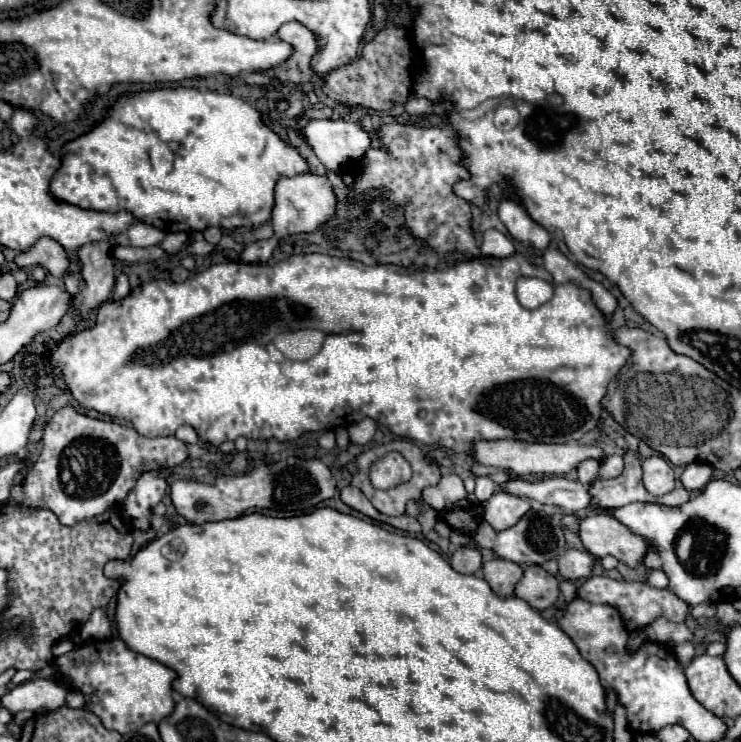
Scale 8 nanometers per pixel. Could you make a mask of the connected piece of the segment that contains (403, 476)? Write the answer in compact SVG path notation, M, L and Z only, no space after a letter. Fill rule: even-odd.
M390 452L372 466L370 480L376 488L386 490L386 488L406 482L410 478L410 474L412 474L412 470L410 470L408 462L398 452Z

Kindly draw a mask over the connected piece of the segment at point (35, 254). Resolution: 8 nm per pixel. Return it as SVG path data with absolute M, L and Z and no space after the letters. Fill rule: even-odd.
M41 237L30 250L18 254L14 258L18 266L32 266L32 264L42 264L52 276L60 278L66 274L70 260L64 252L64 248L49 237Z

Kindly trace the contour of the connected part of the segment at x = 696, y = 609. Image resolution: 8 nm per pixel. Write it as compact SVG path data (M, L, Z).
M705 602L697 606L692 607L691 615L694 619L699 619L702 617L712 619L715 614L715 604L710 602Z

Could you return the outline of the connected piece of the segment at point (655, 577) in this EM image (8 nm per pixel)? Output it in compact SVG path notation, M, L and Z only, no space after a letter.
M650 570L646 582L654 588L668 588L668 576L662 570Z

